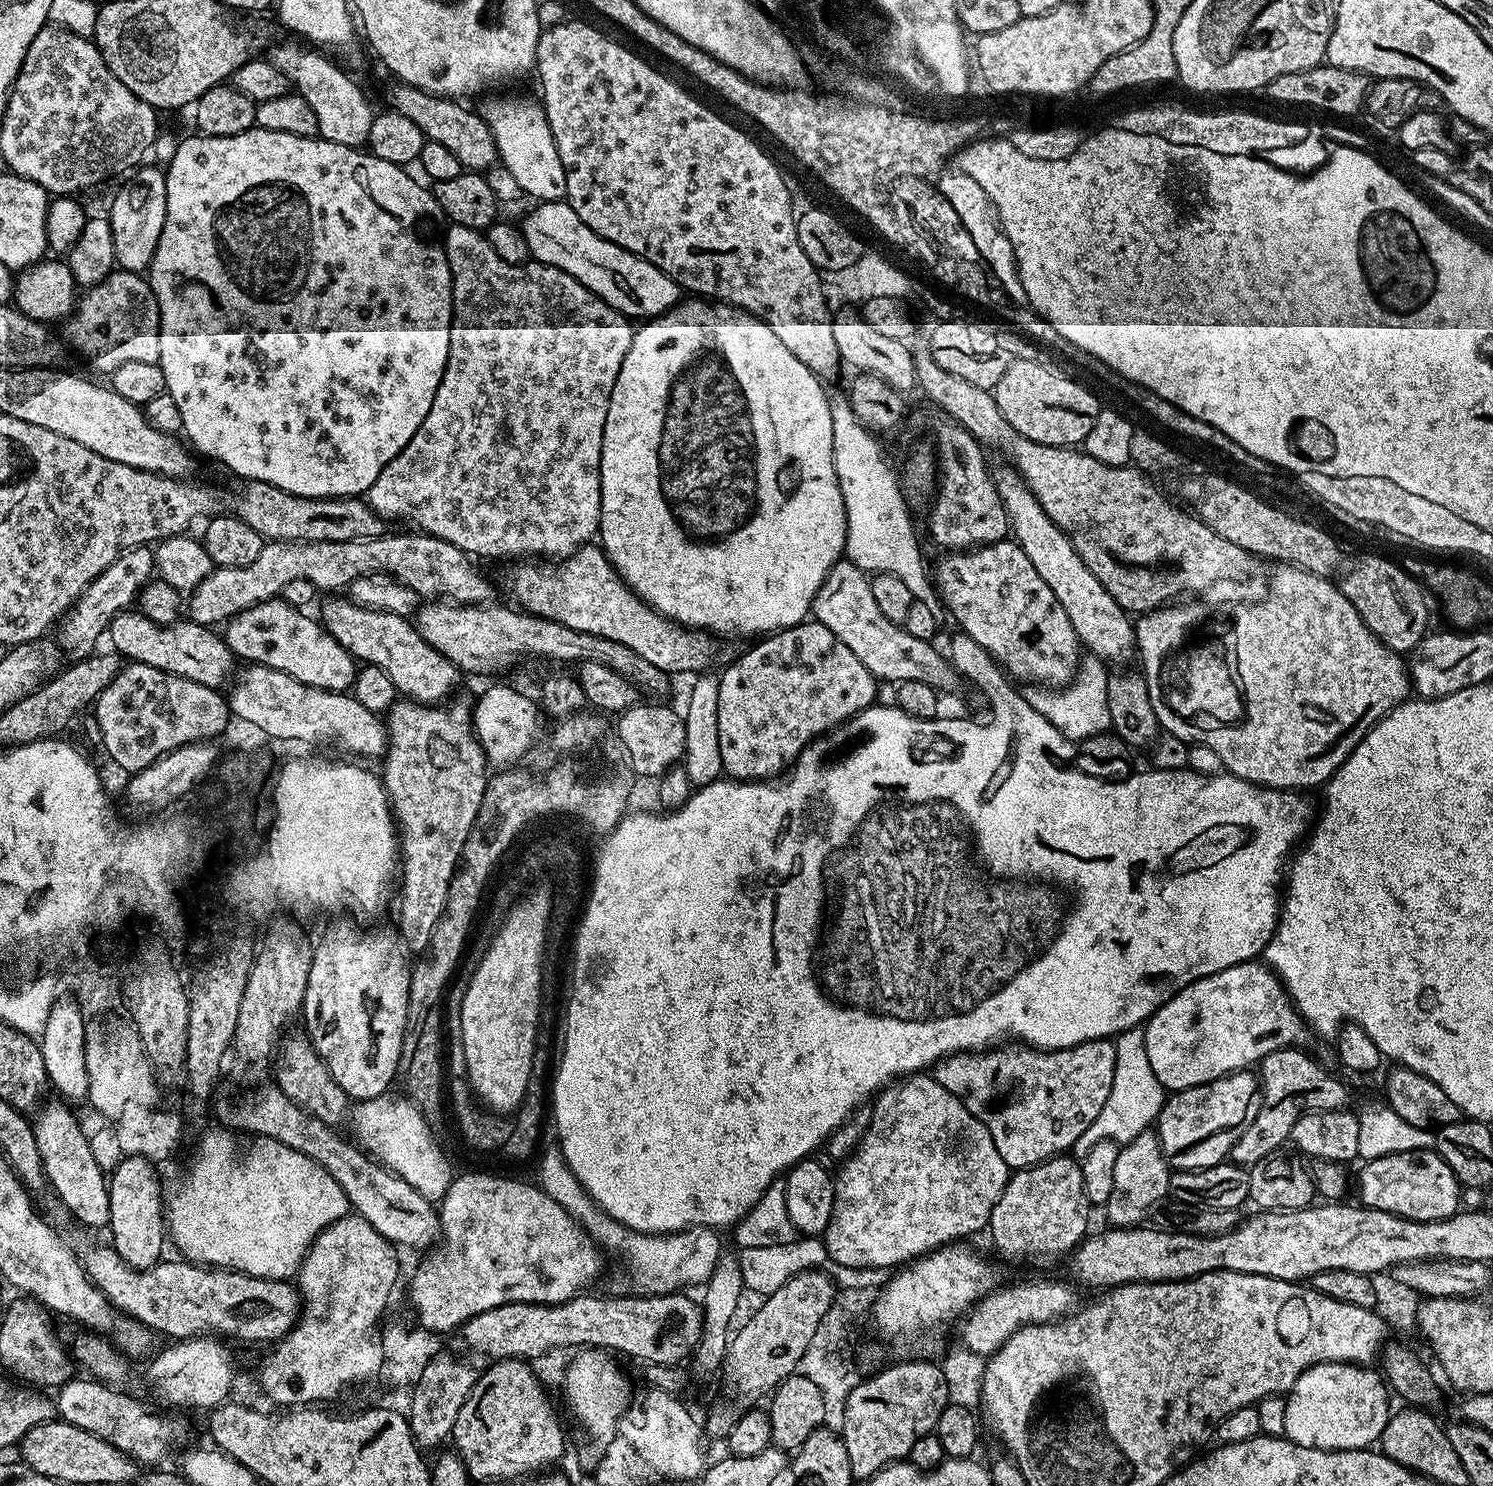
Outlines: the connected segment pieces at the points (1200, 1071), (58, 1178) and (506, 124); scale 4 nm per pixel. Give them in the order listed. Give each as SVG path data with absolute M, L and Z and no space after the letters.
M1263 962L1235 964L1195 980L1146 1021L1146 1058L1169 1093L1259 1065L1274 1050L1304 1046L1310 1029L1279 976Z
M52 1098L39 1105L31 1121L34 1142L38 1142L38 1154L42 1158L48 1188L55 1192L64 1206L65 1213L88 1228L104 1228L110 1218L110 1198L106 1172L100 1169L92 1144L80 1125L80 1120L71 1112L63 1099Z
M496 96L485 102L482 115L494 134L501 165L512 173L523 193L538 202L563 199L565 171L543 107L520 96Z

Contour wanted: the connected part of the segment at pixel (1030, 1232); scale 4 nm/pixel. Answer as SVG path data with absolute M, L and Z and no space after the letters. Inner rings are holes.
M1061 1154L1009 1175L1008 1185L988 1219L987 1231L992 1232L997 1250L1012 1260L1024 1260L1027 1256L1067 1257L1089 1235L1088 1211L1080 1160Z

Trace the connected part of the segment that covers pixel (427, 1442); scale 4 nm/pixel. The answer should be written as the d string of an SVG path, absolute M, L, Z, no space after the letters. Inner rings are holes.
M446 1354L436 1355L422 1370L421 1377L411 1389L410 1407L406 1412L408 1425L412 1427L412 1436L421 1449L429 1450L428 1448L451 1437L458 1410L462 1410L470 1390L476 1385L477 1375L477 1369L472 1369L466 1361Z

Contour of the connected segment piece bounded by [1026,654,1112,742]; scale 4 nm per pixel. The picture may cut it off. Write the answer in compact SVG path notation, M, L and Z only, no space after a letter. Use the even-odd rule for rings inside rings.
M1088 654L1081 659L1071 684L1057 689L1047 686L1032 686L1027 689L1026 695L1030 706L1034 706L1034 710L1038 710L1038 714L1042 714L1042 718L1049 720L1061 737L1069 736L1073 742L1079 742L1111 729L1112 719L1108 709L1109 675L1109 669L1104 661Z

